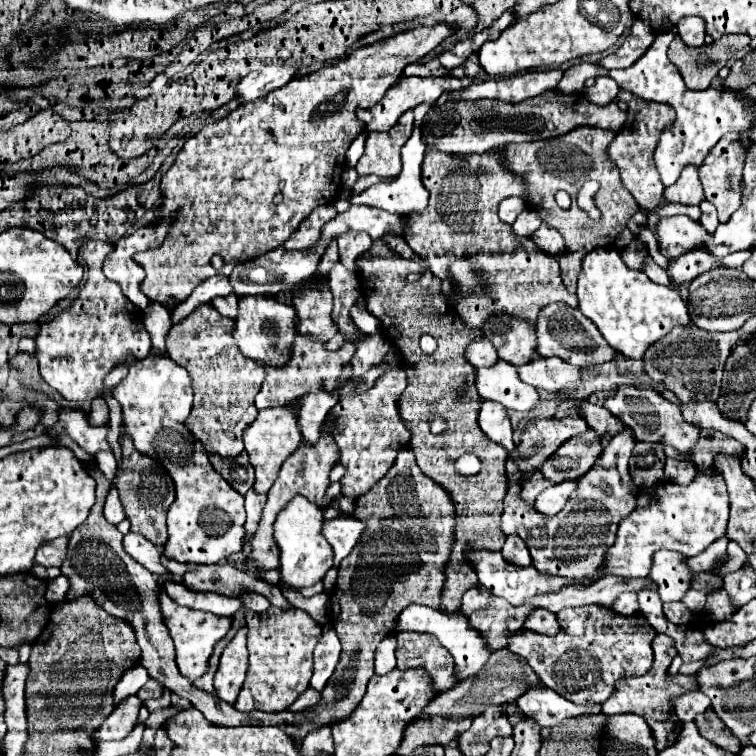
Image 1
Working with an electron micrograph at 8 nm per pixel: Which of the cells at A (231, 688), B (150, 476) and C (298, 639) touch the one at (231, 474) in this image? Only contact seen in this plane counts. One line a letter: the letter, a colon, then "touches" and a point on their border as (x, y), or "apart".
A: apart
B: apart
C: apart

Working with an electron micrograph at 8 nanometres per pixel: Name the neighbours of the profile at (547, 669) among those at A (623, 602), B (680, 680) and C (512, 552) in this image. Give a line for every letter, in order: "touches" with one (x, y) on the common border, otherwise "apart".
A: touches (618, 614)
B: touches (636, 675)
C: apart

